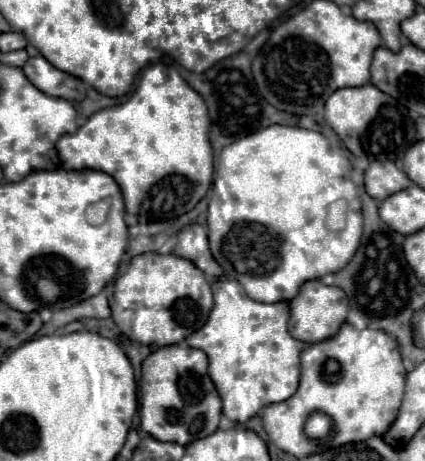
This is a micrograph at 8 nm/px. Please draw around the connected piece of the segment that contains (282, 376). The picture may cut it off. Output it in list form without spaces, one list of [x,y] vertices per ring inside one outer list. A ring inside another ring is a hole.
[[[235,279],[215,281],[211,285],[215,295],[215,305],[209,313],[209,319],[205,325],[187,337],[187,343],[195,349],[201,349],[209,357],[209,375],[221,395],[223,401],[223,415],[229,417],[235,423],[245,423],[257,411],[269,403],[279,403],[289,399],[297,391],[299,383],[299,353],[305,349],[305,343],[293,339],[287,331],[287,319],[289,319],[289,303],[259,303],[245,295],[241,283]]]

